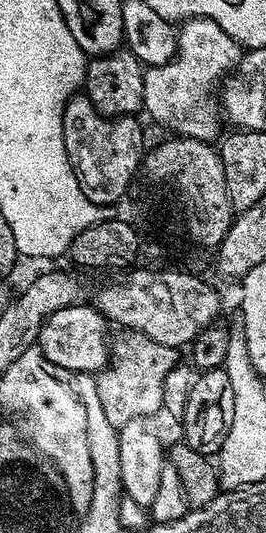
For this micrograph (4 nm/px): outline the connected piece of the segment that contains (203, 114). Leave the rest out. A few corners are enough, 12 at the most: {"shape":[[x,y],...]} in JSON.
{"shape":[[183,20],[178,52],[142,74],[142,109],[171,134],[219,136],[215,96],[244,49]]}

